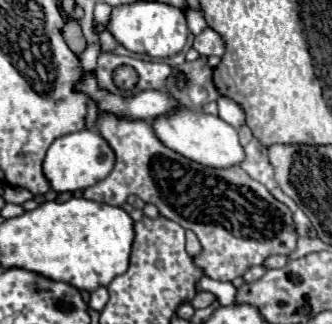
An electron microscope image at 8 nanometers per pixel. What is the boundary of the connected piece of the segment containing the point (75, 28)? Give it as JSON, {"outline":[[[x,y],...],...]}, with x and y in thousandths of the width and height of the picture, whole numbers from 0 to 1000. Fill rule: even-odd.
{"outline":[[[208,56],[208,62],[196,68],[196,80],[190,80],[190,117],[196,117],[202,142],[208,142],[220,160],[232,160],[232,167],[244,167],[244,160],[256,154],[256,142],[262,142],[238,68],[220,62],[220,56]],[[238,154],[244,154],[244,160],[238,160]]]}

